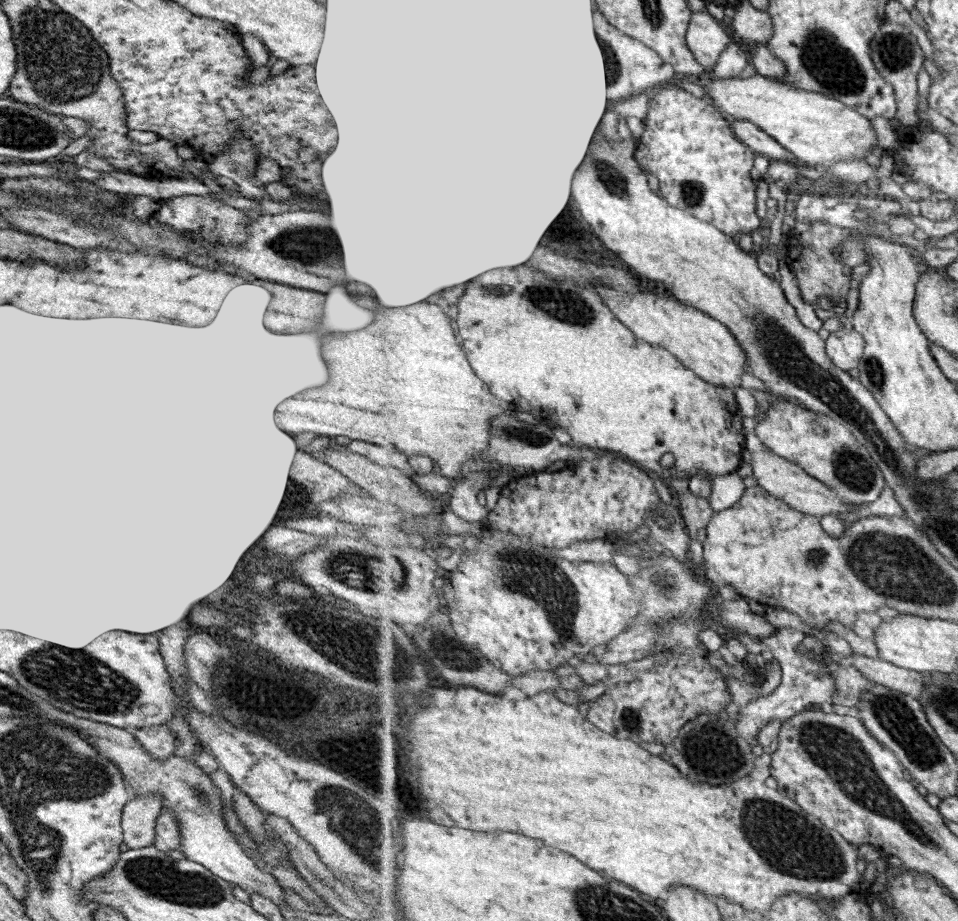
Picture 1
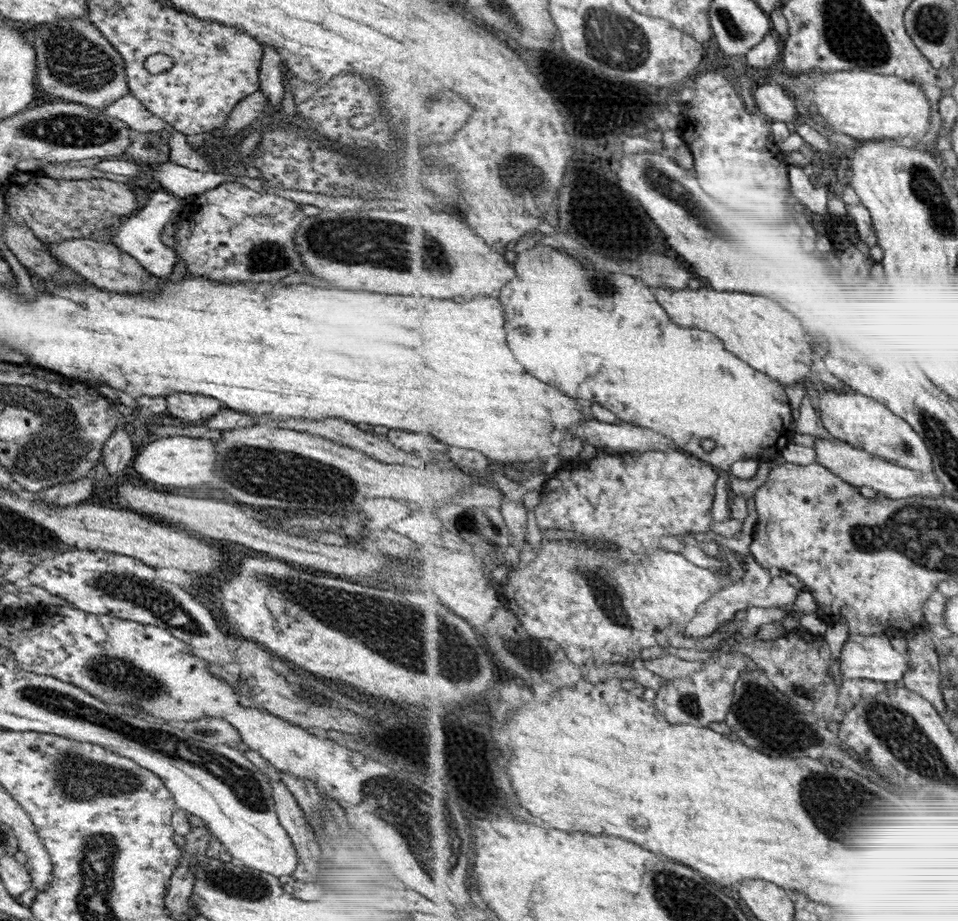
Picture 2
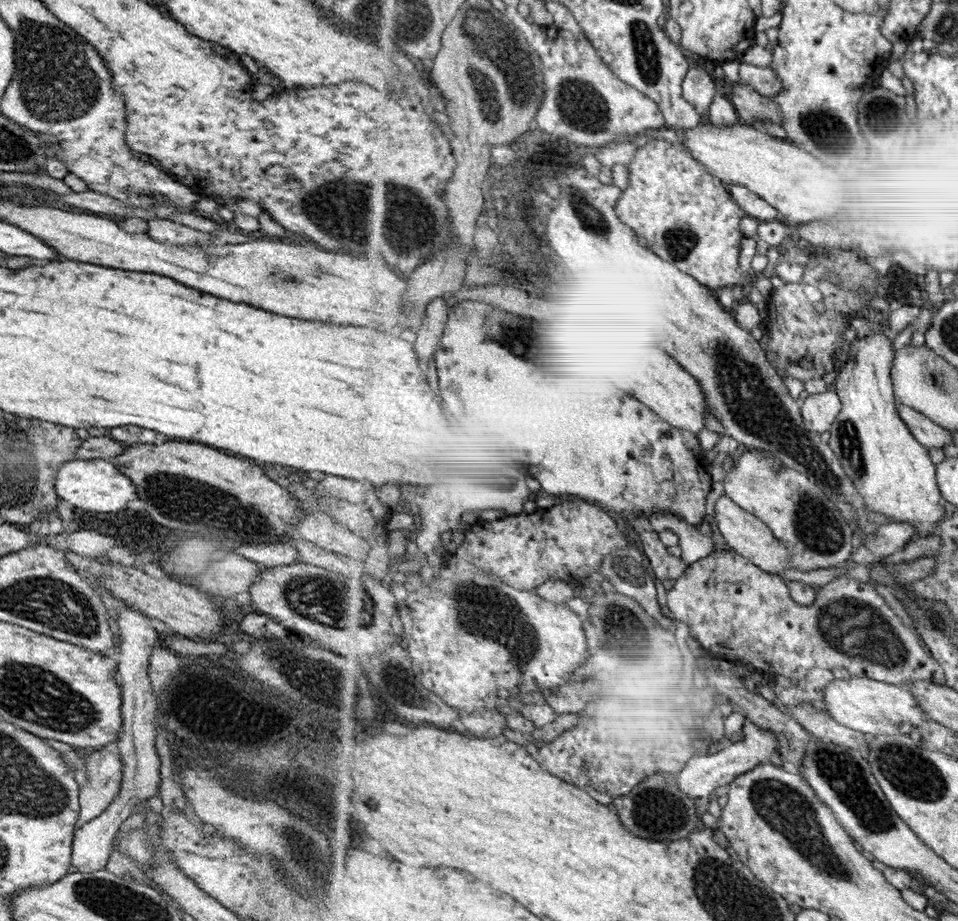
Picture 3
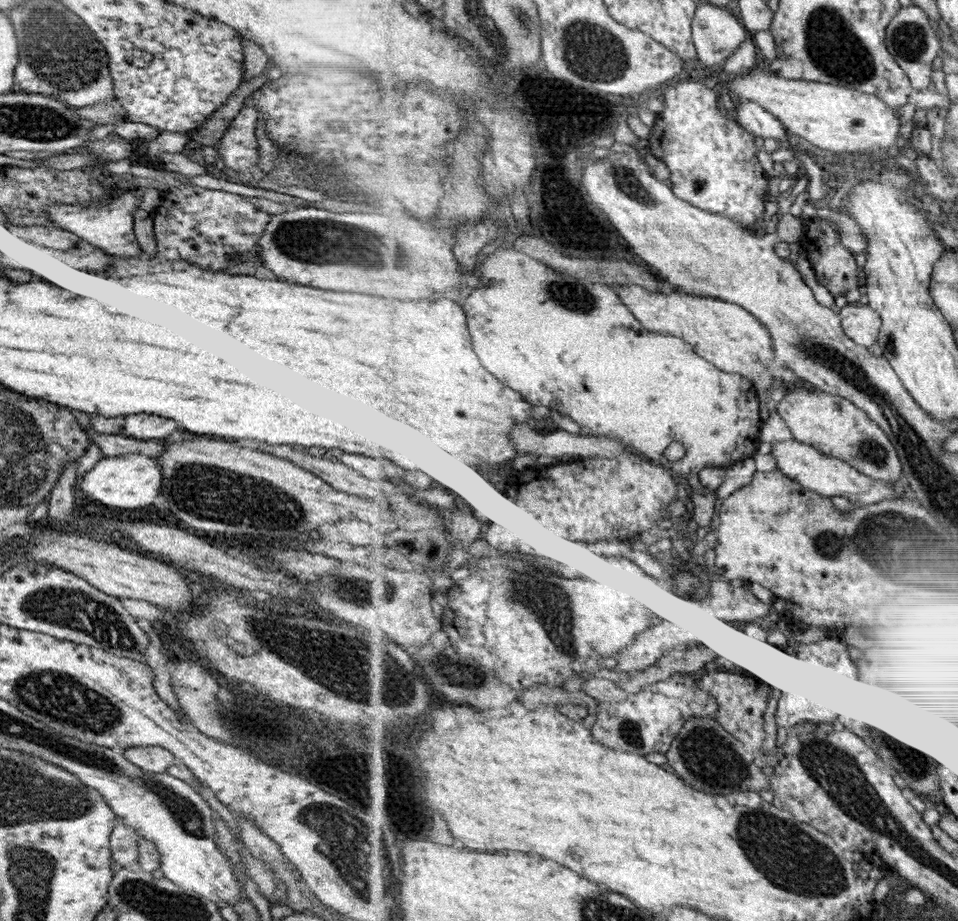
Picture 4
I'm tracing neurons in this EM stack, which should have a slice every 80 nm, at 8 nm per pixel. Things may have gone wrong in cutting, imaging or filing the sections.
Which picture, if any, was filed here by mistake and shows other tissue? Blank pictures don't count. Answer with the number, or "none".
none

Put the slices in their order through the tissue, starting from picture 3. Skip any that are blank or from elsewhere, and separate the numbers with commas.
3, 1, 4, 2

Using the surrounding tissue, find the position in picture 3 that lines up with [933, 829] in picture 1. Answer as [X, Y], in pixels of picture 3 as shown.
[884, 895]

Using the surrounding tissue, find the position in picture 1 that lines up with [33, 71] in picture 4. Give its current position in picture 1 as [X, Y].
[30, 77]

